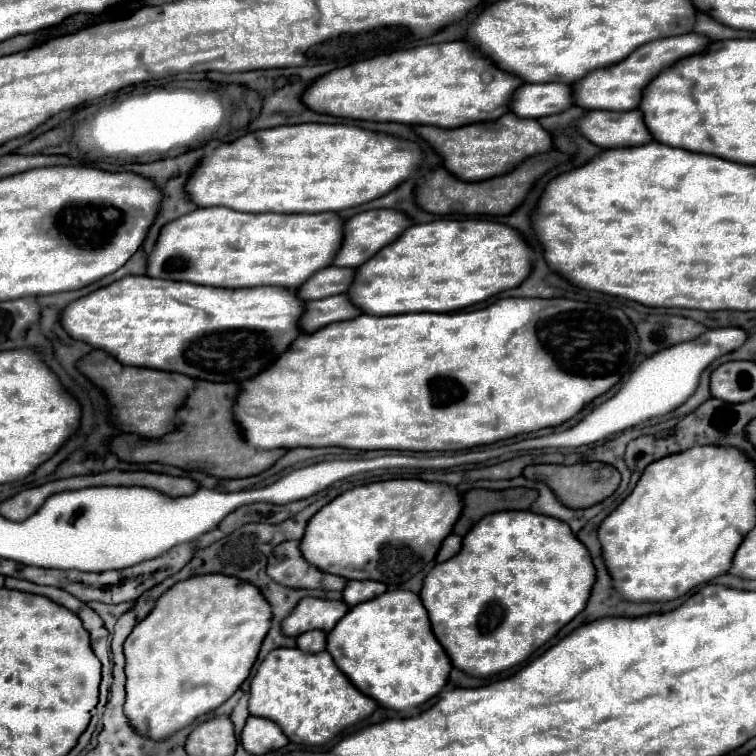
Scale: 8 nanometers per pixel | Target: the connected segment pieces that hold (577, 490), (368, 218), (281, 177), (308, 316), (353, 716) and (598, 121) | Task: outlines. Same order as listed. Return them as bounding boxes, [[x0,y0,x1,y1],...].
[[524,462,620,508],[332,210,412,268],[184,124,420,214],[300,294,362,334],[250,648,376,744],[578,110,652,148]]

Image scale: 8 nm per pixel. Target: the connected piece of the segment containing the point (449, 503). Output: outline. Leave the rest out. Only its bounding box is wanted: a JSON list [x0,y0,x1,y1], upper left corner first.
[302,478,462,586]

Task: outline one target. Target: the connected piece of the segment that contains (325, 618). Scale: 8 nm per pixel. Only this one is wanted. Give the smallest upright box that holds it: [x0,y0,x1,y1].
[282,598,348,636]

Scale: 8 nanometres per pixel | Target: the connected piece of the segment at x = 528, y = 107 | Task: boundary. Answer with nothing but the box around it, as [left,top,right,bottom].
[510,84,572,118]

